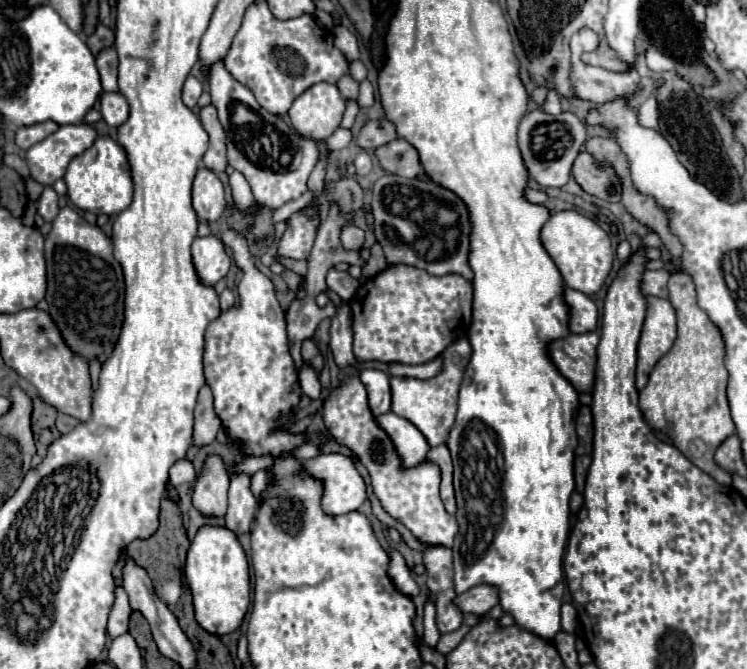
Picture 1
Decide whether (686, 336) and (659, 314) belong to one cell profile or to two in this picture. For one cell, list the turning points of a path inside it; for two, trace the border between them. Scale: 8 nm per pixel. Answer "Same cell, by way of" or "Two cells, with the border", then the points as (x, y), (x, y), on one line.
Two cells, with the border (639, 390), (645, 388), (653, 367), (661, 360), (663, 355), (669, 352), (677, 338), (676, 313), (668, 298)

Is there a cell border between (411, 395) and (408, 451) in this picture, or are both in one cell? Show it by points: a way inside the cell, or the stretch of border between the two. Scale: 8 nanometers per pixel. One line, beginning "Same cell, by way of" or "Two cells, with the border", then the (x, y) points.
Two cells, with the border (391, 412), (396, 413), (399, 417), (404, 417), (407, 421), (411, 421), (423, 433), (430, 447)

